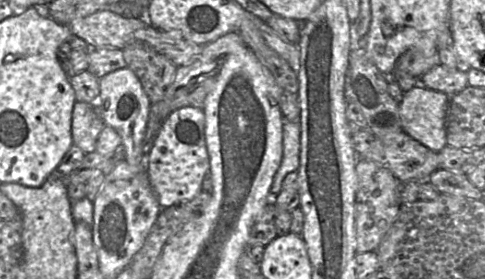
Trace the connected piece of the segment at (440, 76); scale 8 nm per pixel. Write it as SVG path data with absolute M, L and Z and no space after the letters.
M443 64L435 66L418 79L424 87L448 96L459 94L468 85L468 74L465 70L448 68Z

